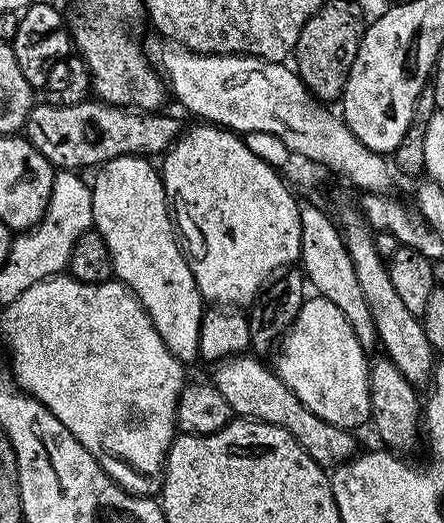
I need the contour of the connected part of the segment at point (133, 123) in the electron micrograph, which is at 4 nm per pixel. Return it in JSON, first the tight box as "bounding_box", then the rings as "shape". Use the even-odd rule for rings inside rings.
{"bounding_box":[24,100,184,172],"shape":[[[87,100],[75,106],[38,104],[26,118],[24,137],[58,170],[82,172],[85,166],[98,168],[104,162],[129,154],[165,155],[184,130],[184,126],[166,113],[111,106],[101,100]]]}

